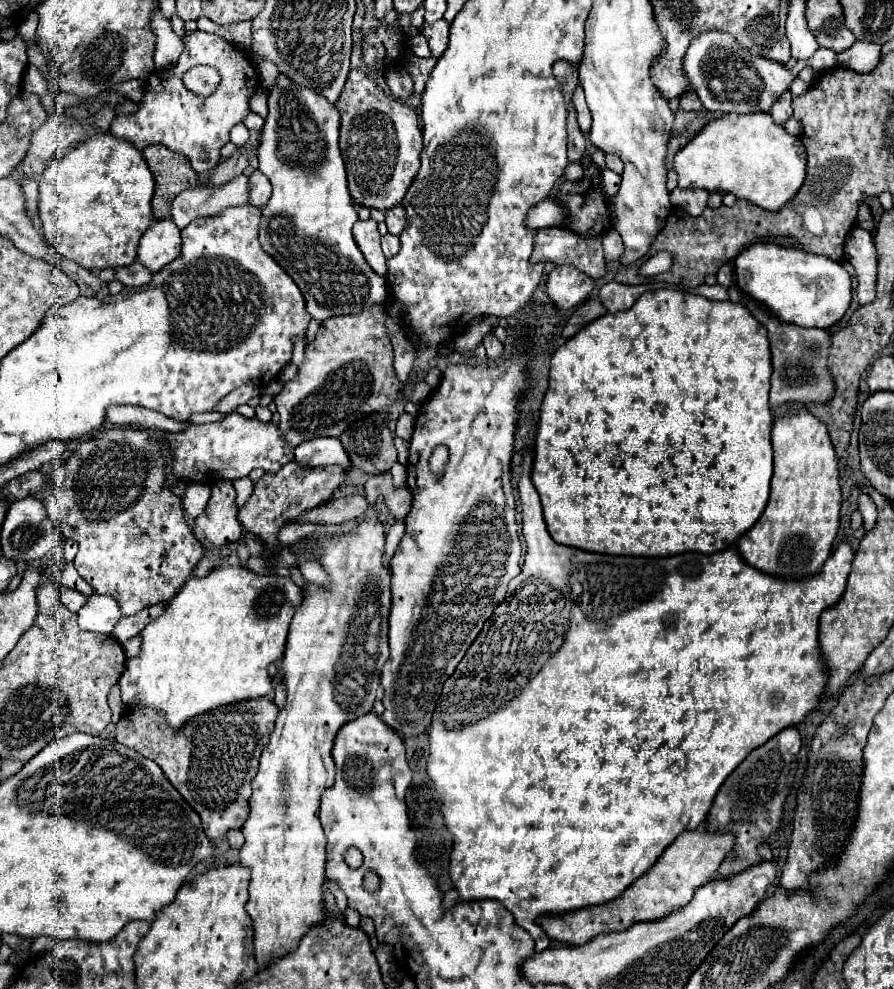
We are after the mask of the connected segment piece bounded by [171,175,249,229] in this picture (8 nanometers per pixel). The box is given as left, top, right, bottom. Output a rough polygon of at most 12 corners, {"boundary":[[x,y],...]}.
{"boundary":[[247,177],[223,187],[197,185],[171,205],[183,229],[199,217],[249,203]]}

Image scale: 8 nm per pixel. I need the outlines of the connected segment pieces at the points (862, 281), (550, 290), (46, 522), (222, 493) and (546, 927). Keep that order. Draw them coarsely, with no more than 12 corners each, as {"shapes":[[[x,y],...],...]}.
{"shapes":[[[853,227],[845,257],[859,279],[859,303],[871,303],[877,283],[873,235]],[[555,267],[545,293],[571,309],[593,291],[595,279],[575,267]],[[37,497],[11,503],[1,531],[7,559],[35,561],[61,545]],[[229,479],[211,485],[207,509],[195,519],[203,547],[241,537],[235,489]],[[685,831],[621,897],[535,923],[567,945],[689,903],[733,835]]]}

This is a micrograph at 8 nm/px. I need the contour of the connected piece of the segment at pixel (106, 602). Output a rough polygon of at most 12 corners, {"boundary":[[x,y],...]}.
{"boundary":[[91,595],[77,615],[81,629],[111,635],[121,619],[109,595]]}

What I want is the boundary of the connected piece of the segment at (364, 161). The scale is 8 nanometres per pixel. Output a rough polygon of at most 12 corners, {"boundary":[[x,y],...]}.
{"boundary":[[363,69],[335,105],[353,203],[399,205],[419,171],[417,111]]}

